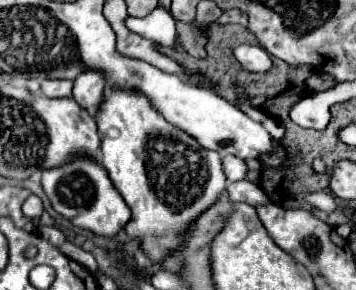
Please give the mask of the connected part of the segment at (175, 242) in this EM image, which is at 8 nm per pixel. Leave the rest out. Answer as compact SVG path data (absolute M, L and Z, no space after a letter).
M106 91L104 103L96 111L96 119L98 131L102 135L100 163L132 211L132 219L124 231L128 237L140 241L144 255L154 265L162 265L168 257L182 253L188 247L188 235L194 229L196 219L208 211L224 193L226 175L222 171L220 155L216 151L204 151L190 135L172 127L138 91Z

